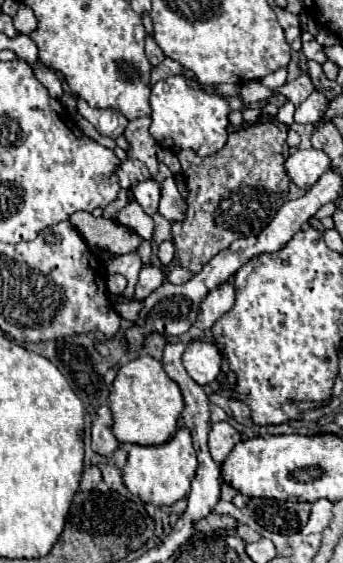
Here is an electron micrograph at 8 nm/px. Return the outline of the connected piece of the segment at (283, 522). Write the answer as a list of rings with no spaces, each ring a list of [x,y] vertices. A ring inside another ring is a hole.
[[[247,499],[245,511],[267,531],[293,535],[299,533],[309,521],[311,503],[287,503],[277,499]]]

